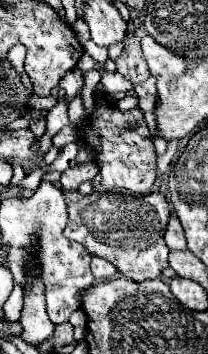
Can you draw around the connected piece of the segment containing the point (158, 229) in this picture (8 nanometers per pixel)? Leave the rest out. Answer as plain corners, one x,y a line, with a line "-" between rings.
64,191
68,203
68,225
64,235
84,245
92,255
116,265
116,269
132,279
156,279
168,267
168,247
164,243
166,221
170,205
162,193
148,195
120,195
120,193
90,193

